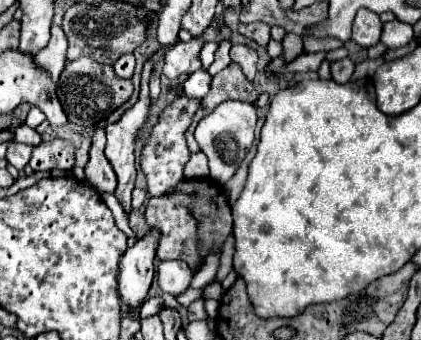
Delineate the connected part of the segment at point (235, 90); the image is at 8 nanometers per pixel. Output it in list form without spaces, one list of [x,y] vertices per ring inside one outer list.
[[[232,63],[232,67],[226,67],[222,69],[218,75],[212,77],[212,87],[210,87],[210,93],[204,97],[202,101],[202,107],[198,109],[198,113],[194,115],[192,119],[192,125],[190,125],[190,153],[198,153],[200,147],[194,139],[194,127],[196,123],[206,117],[208,113],[212,113],[222,101],[228,101],[228,99],[242,99],[240,97],[240,91],[244,91],[244,101],[250,101],[254,103],[258,99],[258,93],[254,91],[254,85],[244,77],[240,65]]]

